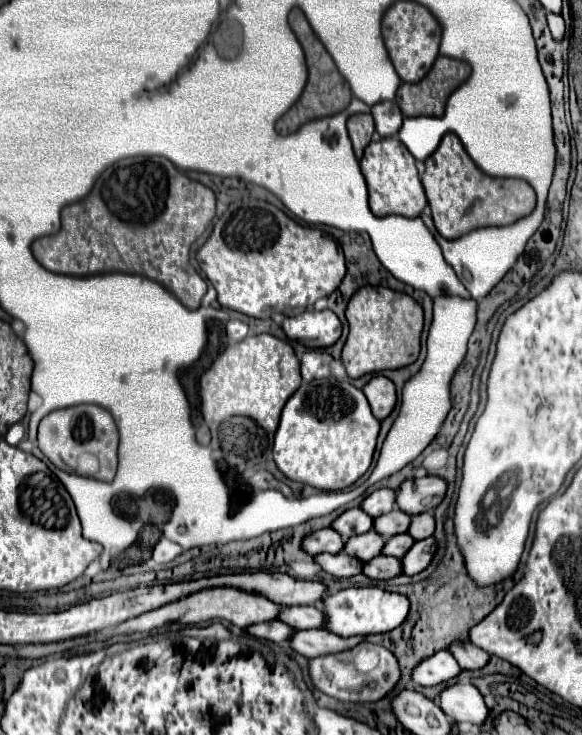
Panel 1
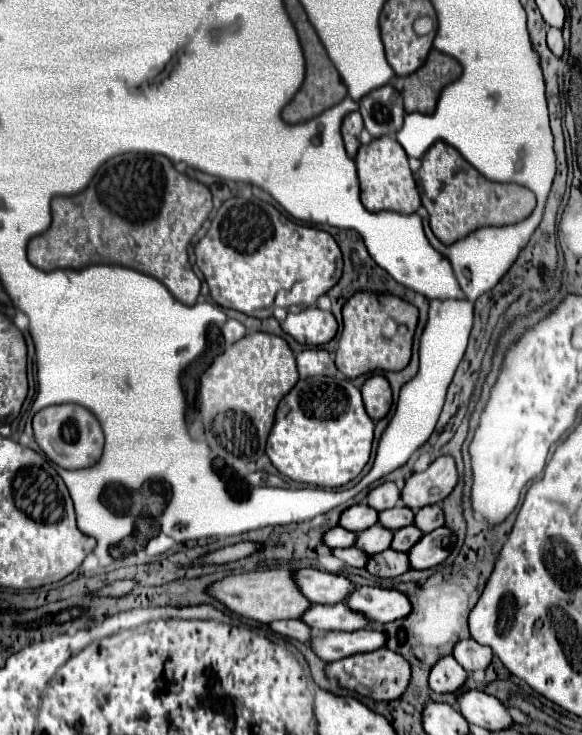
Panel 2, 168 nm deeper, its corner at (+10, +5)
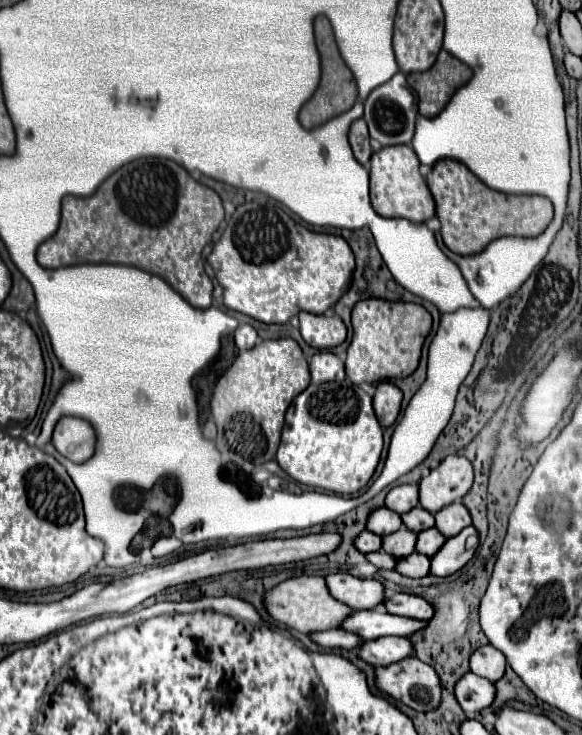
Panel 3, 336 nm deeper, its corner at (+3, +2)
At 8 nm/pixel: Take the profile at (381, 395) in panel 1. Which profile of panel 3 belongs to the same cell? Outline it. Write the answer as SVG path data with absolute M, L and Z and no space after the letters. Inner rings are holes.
M383 381L377 385L375 395L373 395L373 409L383 427L389 427L395 423L401 411L401 399L403 399L403 393L393 383Z

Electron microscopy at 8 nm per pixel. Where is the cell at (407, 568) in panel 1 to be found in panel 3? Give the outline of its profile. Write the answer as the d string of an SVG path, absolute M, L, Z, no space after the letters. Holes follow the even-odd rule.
M465 527L461 533L457 533L455 537L449 537L445 541L445 545L431 557L431 573L439 575L439 577L447 577L453 575L455 571L459 571L475 553L477 545L473 541L473 547L467 547L467 539L469 537L479 537L475 527Z

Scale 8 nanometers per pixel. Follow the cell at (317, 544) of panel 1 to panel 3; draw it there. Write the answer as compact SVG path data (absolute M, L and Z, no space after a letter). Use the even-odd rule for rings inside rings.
M363 531L355 537L355 549L359 549L361 553L371 553L371 551L379 551L381 545L381 537L369 531Z

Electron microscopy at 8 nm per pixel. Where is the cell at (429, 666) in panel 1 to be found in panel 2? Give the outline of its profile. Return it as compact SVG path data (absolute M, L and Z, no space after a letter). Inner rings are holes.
M454 656L442 658L430 672L430 690L436 694L454 694L458 692L468 678L468 672L454 660Z

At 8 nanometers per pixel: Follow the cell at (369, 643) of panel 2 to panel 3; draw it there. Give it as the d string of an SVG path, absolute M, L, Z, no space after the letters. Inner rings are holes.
M379 637L363 641L357 649L357 655L359 659L371 665L389 665L413 653L411 653L411 643L405 637Z

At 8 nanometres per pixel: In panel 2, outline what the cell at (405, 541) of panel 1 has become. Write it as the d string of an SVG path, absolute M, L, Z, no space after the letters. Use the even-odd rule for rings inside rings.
M406 526L406 528L400 528L394 532L394 540L392 540L392 550L398 550L398 552L408 552L418 540L422 538L422 532L420 528L416 526Z

